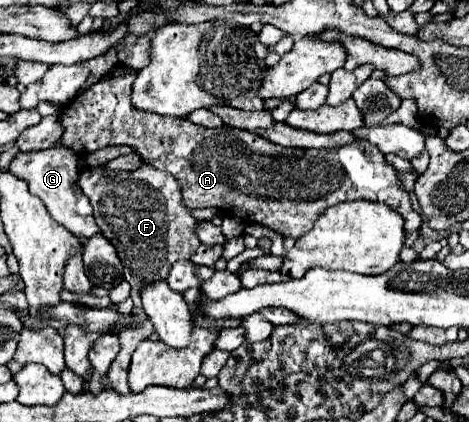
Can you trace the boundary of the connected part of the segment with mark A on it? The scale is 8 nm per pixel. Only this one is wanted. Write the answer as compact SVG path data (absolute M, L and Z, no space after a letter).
M116 65L108 75L104 75L96 85L90 87L90 93L80 93L66 107L62 107L60 121L64 127L64 135L60 143L68 145L70 149L76 149L76 153L92 153L108 145L130 145L136 153L142 155L144 163L150 163L156 169L168 171L176 177L176 181L182 185L184 203L190 209L216 207L224 213L232 211L236 213L236 217L244 219L244 223L258 223L292 239L298 239L304 233L308 233L316 223L316 217L320 217L324 209L334 207L340 201L356 201L356 199L384 203L404 217L406 231L420 229L422 219L412 209L410 197L398 177L396 167L386 161L372 161L370 155L366 155L366 151L360 149L356 143L344 145L338 149L282 147L256 133L248 133L232 127L208 129L180 117L148 113L132 105L132 85L136 75L138 75L136 69Z

